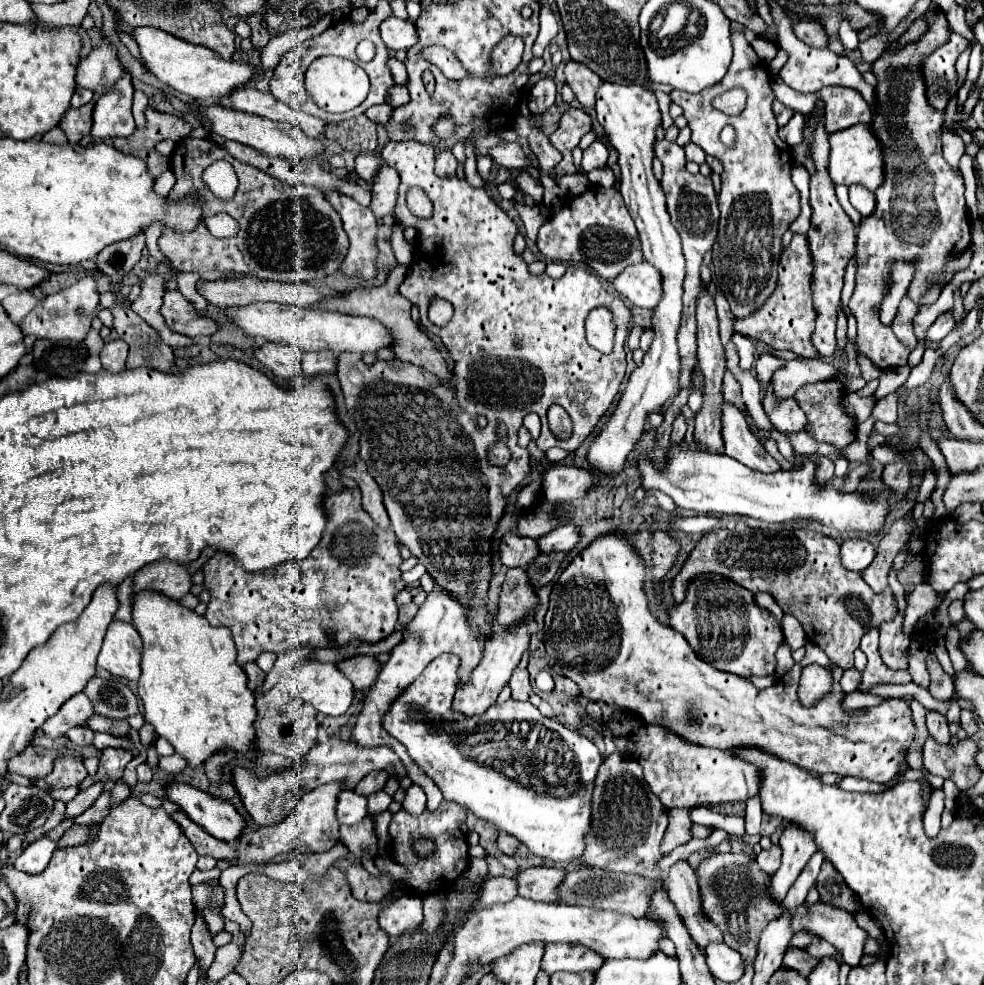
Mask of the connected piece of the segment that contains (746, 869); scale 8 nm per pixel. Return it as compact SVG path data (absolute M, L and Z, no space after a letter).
M732 852L708 856L708 860L698 866L696 876L704 916L710 922L718 924L724 934L724 942L730 948L738 950L748 964L754 964L754 956L758 954L758 936L770 920L776 920L786 912L782 904L774 904L770 896L766 896L766 884L770 884L770 874L758 868L754 856L748 856L744 852Z

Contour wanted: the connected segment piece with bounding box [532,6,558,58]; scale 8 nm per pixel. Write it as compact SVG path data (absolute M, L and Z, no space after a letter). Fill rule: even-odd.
M542 6L538 18L540 18L540 34L538 34L538 38L536 38L536 42L534 42L534 48L532 48L532 52L534 52L536 58L542 56L544 48L546 48L546 46L552 42L552 38L558 34L558 22L556 22L550 6Z

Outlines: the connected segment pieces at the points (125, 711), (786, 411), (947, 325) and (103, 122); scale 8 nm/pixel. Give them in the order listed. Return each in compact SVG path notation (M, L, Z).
M94 676L86 684L84 694L92 700L94 710L106 718L128 720L130 716L140 712L138 700L134 698L134 692L120 678L102 680L102 678Z
M768 388L766 396L764 396L764 410L770 418L770 422L774 424L774 428L782 434L798 434L804 430L806 424L806 414L802 412L802 408L798 408L796 400L774 400L772 396L772 388Z
M950 312L941 314L927 330L926 341L942 340L955 326L955 320Z
M124 70L124 76L120 76L114 84L114 88L108 94L102 94L94 108L94 126L92 136L102 138L114 138L114 136L130 136L136 130L134 118L132 118L132 76L128 70Z

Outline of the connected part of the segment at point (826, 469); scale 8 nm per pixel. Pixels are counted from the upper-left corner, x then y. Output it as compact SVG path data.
M818 458L818 466L816 466L816 480L818 484L828 484L834 476L834 462L830 462L828 458Z

